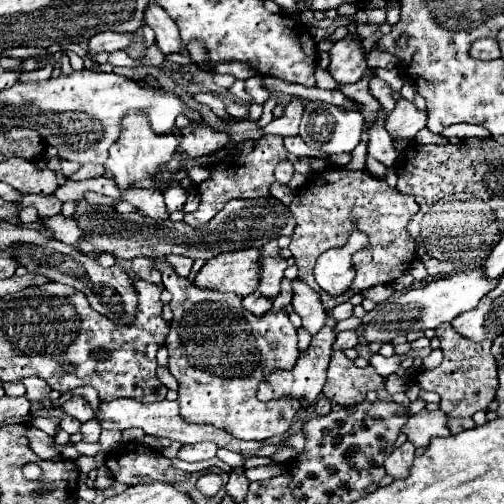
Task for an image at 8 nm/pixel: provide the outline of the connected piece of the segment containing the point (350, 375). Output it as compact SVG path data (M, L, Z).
M333 352L323 394L329 400L349 408L363 402L369 390L381 390L383 386L383 378L375 372L373 366L357 368L349 358L345 358L343 352Z

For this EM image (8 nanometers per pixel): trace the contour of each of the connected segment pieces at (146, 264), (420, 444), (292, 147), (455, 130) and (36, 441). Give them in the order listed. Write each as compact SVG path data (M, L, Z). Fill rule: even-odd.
M133 258L133 272L141 280L147 280L147 282L153 282L153 284L161 284L161 272L155 268L151 258Z
M421 410L413 416L409 416L409 422L401 428L401 432L407 436L407 440L417 448L427 448L431 438L447 436L447 416L441 410Z
M295 136L295 138L283 138L283 144L287 148L287 152L295 154L297 158L303 158L303 156L314 156L319 158L328 158L328 155L323 150L317 150L317 148L307 148L301 140L301 136Z
M459 123L447 127L441 135L448 139L458 137L463 140L470 137L488 138L490 137L490 132L483 126Z
M27 424L27 440L29 440L29 448L39 456L39 458L51 458L57 456L57 450L53 446L53 440L39 428L35 428L33 424Z

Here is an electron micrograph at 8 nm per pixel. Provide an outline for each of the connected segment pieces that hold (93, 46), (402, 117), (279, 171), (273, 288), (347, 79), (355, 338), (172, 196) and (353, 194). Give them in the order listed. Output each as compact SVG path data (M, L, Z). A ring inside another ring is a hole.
M99 32L89 40L88 53L99 54L99 52L113 52L123 50L131 44L129 34L115 34L115 32Z
M399 98L395 110L387 114L387 132L399 138L413 140L415 134L421 128L425 128L425 124L427 124L427 112L417 110L417 106L405 98Z
M287 160L279 162L277 168L275 168L275 178L277 178L281 184L287 184L287 182L291 180L291 176L293 176L293 166L291 166L291 162L287 162Z
M271 240L261 248L259 262L261 262L259 290L263 296L275 298L279 294L279 282L283 278L283 270L287 268L287 260L281 256L277 240Z
M359 34L345 36L339 44L335 44L329 50L329 56L331 56L331 64L327 70L339 84L353 84L363 78L367 70L367 62Z
M347 330L347 332L339 332L337 340L333 344L333 350L347 350L347 348L355 348L359 344L359 332L355 330Z
M173 186L173 188L167 188L163 192L165 196L165 204L167 204L167 212L175 212L175 210L181 210L187 202L187 190L181 188L181 186Z
M327 164L327 168L313 172L307 178L307 184L297 192L305 192L305 194L289 204L289 210L297 220L297 228L295 234L291 236L289 250L295 258L295 266L299 268L299 280L303 280L315 292L319 292L325 310L331 310L341 302L347 302L353 294L359 294L361 290L379 284L383 286L393 284L399 276L405 274L409 264L415 260L417 244L407 232L407 222L415 212L419 212L419 204L415 202L413 196L397 192L385 180L371 176L367 170L353 172L335 164ZM354 229L359 229L369 236L369 246L353 254L357 276L351 290L333 298L317 286L313 278L313 266L319 254L331 248L345 246L349 234Z

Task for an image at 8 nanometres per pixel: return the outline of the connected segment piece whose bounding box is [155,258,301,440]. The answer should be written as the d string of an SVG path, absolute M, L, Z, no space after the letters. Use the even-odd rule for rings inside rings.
M157 258L155 264L159 264L159 270L163 272L163 286L173 294L171 310L173 310L173 322L171 332L165 340L165 346L169 350L169 372L179 382L179 416L183 420L193 424L211 424L215 428L221 428L229 432L235 438L241 440L267 440L271 436L283 434L289 430L295 412L301 408L299 402L259 402L257 400L257 386L265 380L265 376L273 370L287 370L295 366L295 358L299 356L297 348L297 330L289 320L287 310L269 310L263 316L255 316L249 310L241 306L241 296L235 294L223 294L223 292L211 292L203 288L195 288L187 278L175 276L171 268L167 268L163 258Z

